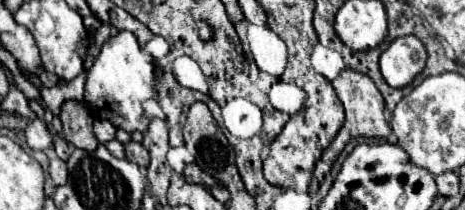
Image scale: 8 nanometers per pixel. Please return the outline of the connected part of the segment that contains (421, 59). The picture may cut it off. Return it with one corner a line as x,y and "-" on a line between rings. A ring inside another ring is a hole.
397,37
379,57
381,75
389,87
405,87
425,67
425,59
425,47
417,37

